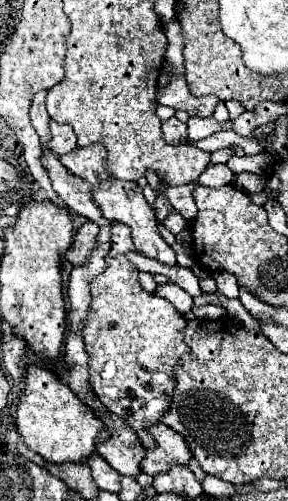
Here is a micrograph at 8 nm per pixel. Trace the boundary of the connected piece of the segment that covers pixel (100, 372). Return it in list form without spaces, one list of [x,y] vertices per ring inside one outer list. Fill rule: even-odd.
[[[124,255],[108,257],[106,269],[90,283],[92,305],[84,327],[84,343],[90,355],[90,381],[98,399],[138,433],[144,447],[154,447],[148,435],[152,425],[166,415],[172,393],[176,389],[174,371],[180,357],[188,353],[182,329],[186,319],[174,305],[154,293],[148,293],[138,283],[138,269],[134,269]],[[158,329],[166,329],[166,337],[158,337]]]

